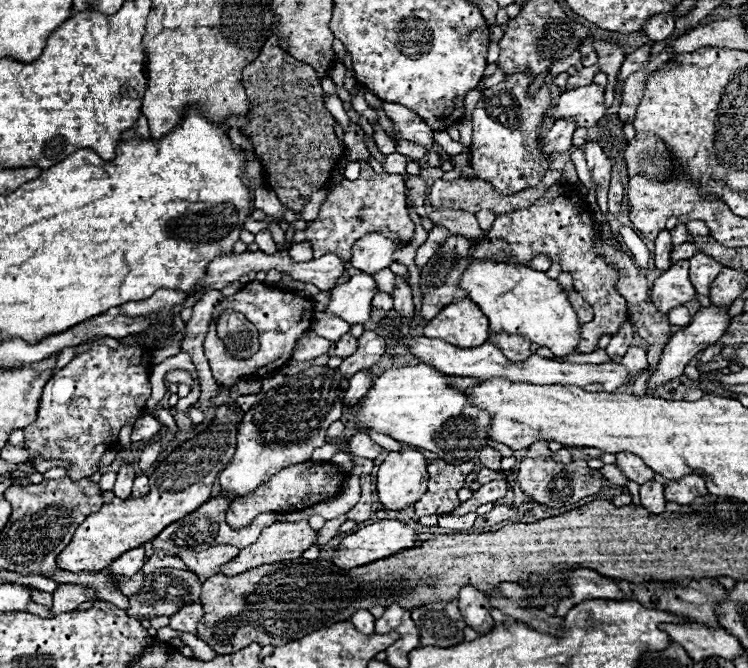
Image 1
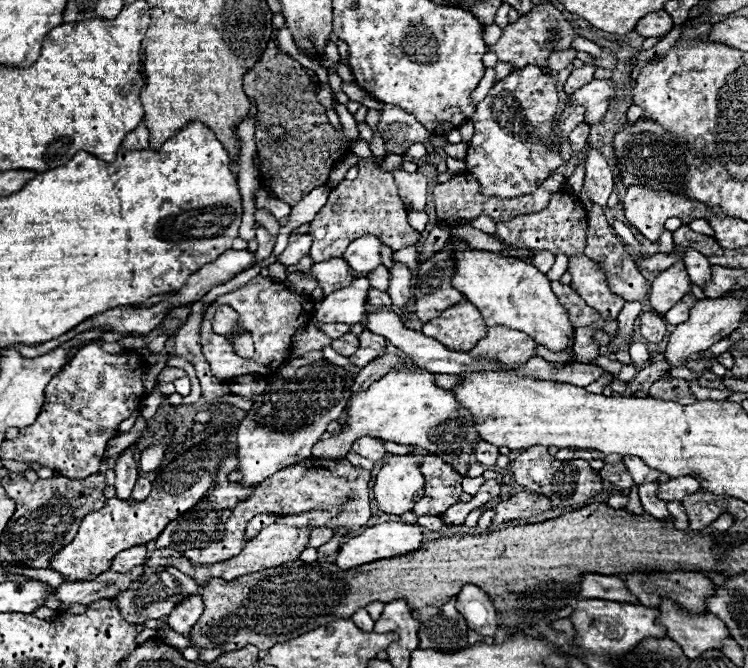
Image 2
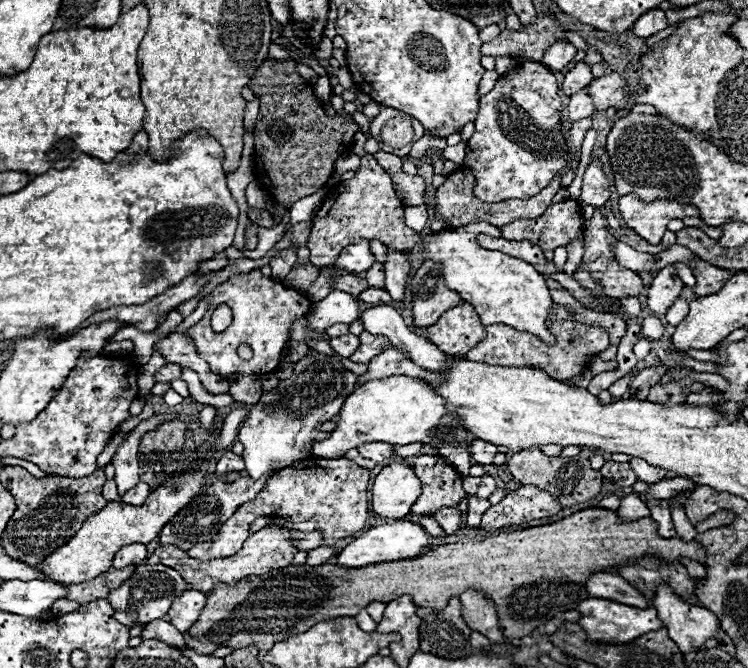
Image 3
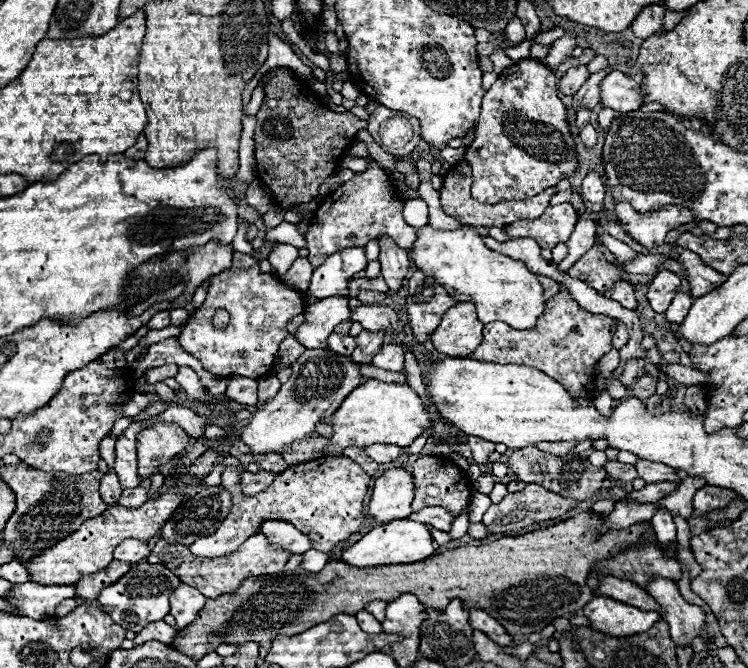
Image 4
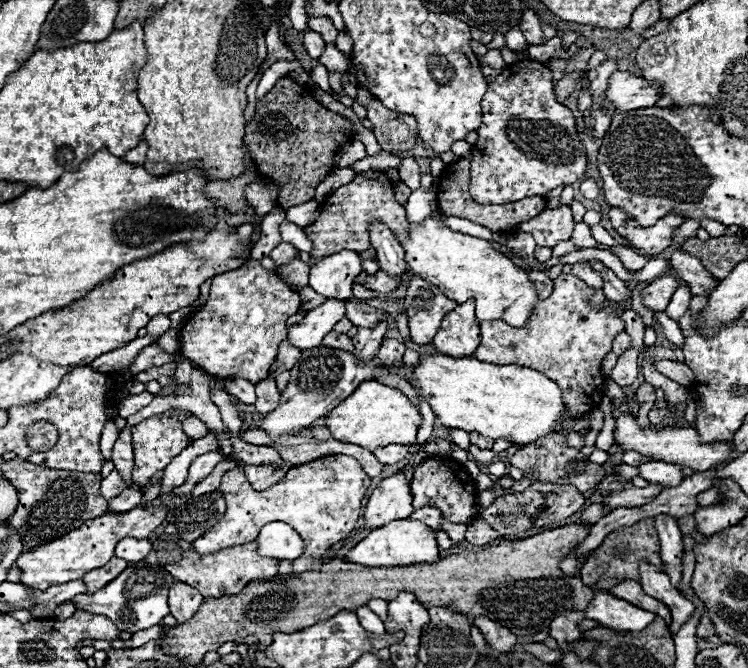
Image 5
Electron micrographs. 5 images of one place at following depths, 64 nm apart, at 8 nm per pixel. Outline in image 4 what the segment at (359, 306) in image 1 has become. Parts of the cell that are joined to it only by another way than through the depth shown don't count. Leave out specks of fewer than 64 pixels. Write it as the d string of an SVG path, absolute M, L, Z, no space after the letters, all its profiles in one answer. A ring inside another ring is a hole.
M332 296L320 302L314 302L306 308L304 324L296 332L296 340L308 349L326 349L326 338L332 328L340 322L352 320L352 308L348 304L350 298Z

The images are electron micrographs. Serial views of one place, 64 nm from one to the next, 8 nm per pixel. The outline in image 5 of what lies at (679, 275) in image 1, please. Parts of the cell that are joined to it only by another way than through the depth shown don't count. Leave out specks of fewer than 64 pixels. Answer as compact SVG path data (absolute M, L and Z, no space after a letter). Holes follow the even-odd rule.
M660 276L656 278L654 282L650 282L644 290L642 290L642 300L644 300L644 306L648 306L650 310L654 312L664 312L672 294L676 292L678 288L678 280L674 276Z

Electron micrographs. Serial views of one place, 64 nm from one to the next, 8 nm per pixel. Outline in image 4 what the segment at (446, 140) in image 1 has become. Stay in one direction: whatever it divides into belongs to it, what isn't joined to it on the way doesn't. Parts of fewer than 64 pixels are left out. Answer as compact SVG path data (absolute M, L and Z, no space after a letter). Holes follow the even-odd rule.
M442 148L440 150L440 154L442 154L442 158L446 160L446 162L450 162L450 164L460 164L462 160L464 160L464 152L462 152L462 148Z

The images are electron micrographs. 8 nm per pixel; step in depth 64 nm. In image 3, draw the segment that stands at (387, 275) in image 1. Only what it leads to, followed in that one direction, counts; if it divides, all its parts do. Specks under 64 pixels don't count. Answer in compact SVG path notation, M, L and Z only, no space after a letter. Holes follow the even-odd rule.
M376 262L376 264L368 270L366 282L368 282L368 286L372 286L372 288L384 288L384 264Z

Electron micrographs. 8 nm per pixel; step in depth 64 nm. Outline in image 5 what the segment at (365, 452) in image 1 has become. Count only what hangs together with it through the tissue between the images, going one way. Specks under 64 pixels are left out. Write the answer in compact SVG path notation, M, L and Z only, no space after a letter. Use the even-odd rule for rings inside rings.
M388 444L384 448L372 450L372 454L382 462L382 464L396 464L402 458L410 454L410 446L400 446L400 444Z

